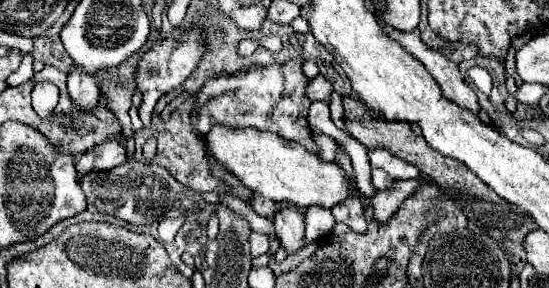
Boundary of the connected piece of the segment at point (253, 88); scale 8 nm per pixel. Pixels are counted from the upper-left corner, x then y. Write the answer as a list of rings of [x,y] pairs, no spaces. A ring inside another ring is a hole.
[[[289,59],[283,65],[273,63],[267,67],[249,67],[247,71],[237,71],[233,75],[219,75],[209,79],[197,91],[195,109],[191,111],[191,125],[201,139],[211,131],[213,125],[223,125],[229,129],[253,127],[259,131],[273,131],[283,139],[297,141],[309,149],[319,151],[313,141],[313,131],[307,123],[307,113],[311,101],[305,97],[307,77],[303,73],[303,59]]]

